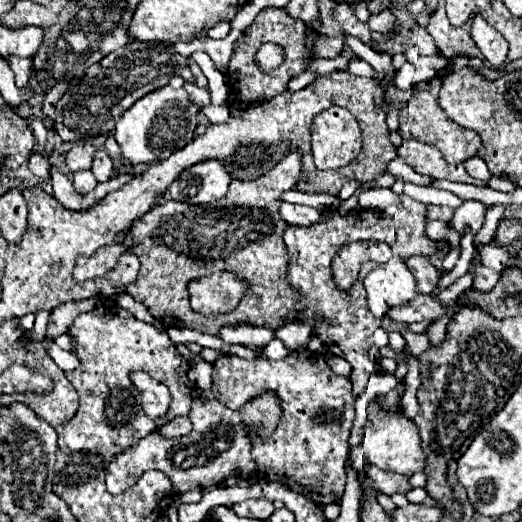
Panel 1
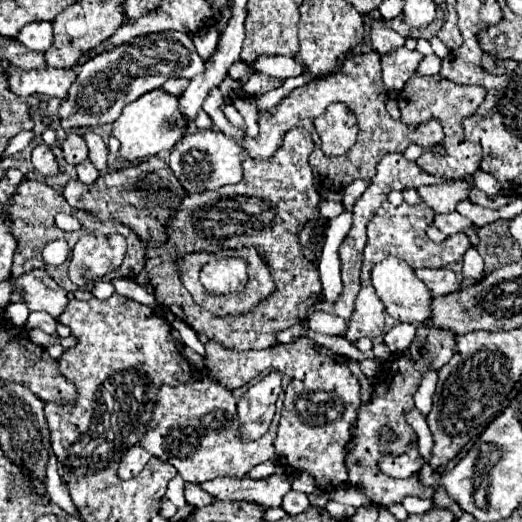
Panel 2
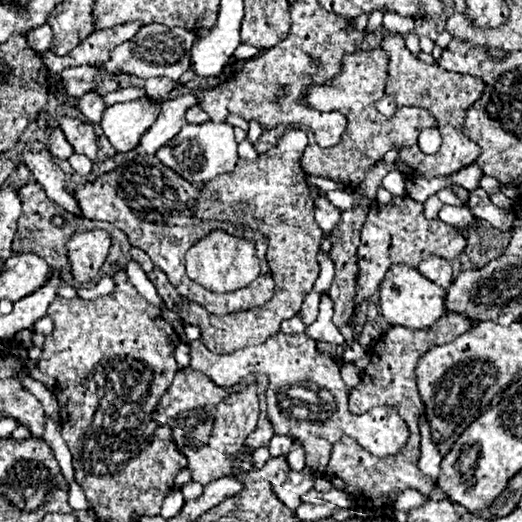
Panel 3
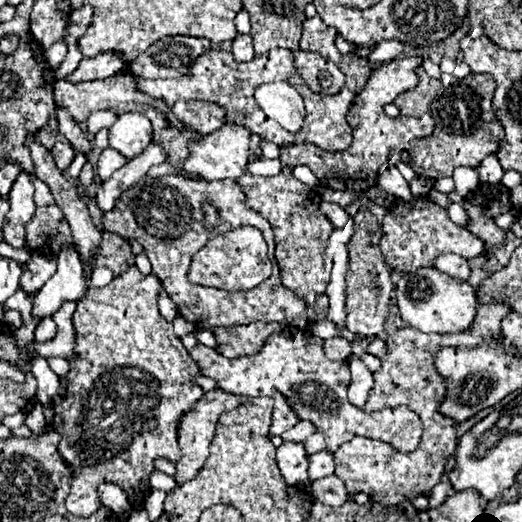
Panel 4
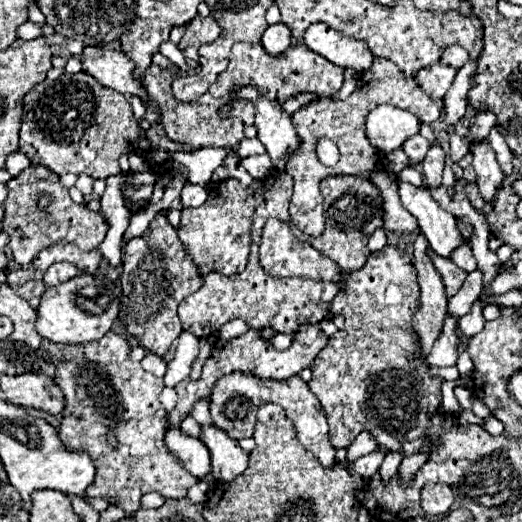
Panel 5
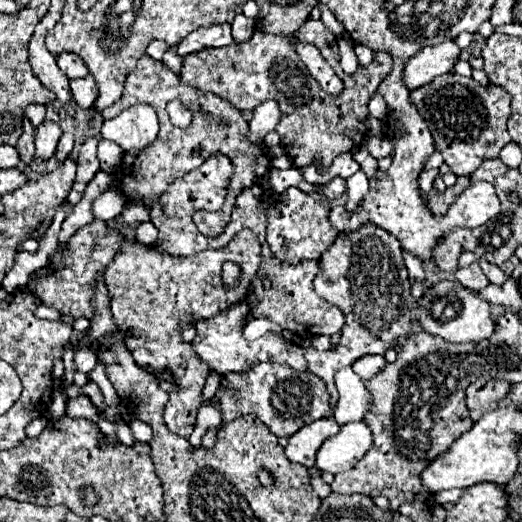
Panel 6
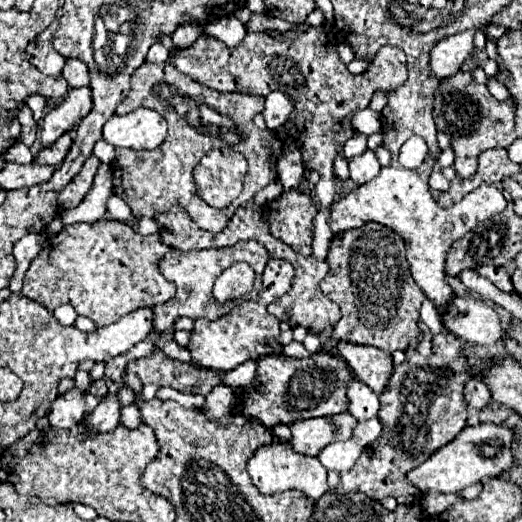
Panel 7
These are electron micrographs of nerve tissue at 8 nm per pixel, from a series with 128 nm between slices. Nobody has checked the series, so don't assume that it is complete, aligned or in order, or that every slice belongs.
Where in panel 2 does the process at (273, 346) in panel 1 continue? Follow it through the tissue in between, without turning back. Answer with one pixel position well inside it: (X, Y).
(338, 344)

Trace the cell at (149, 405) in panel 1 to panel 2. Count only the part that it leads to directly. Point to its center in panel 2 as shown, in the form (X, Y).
(195, 426)

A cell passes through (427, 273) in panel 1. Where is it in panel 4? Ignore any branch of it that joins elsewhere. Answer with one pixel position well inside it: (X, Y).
(455, 266)

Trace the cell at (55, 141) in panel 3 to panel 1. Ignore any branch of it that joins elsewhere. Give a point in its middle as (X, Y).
(81, 157)

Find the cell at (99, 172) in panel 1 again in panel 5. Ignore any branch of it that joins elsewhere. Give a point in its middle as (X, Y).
(455, 99)

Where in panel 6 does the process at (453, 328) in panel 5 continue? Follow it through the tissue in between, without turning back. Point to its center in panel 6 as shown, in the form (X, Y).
(85, 361)

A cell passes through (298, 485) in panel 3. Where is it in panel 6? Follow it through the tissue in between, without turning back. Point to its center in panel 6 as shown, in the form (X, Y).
(338, 454)

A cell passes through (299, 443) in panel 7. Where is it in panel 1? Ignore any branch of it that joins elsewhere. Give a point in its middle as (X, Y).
(251, 509)

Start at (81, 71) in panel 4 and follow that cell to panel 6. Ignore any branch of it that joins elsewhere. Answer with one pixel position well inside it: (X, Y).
(85, 92)

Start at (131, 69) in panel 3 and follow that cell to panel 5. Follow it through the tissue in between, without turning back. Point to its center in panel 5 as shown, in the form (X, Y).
(352, 54)

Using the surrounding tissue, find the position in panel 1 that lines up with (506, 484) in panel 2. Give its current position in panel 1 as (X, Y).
(507, 475)

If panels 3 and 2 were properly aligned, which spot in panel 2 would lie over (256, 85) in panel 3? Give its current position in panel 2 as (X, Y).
(266, 89)

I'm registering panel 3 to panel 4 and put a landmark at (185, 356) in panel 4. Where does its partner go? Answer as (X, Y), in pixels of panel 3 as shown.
(178, 346)

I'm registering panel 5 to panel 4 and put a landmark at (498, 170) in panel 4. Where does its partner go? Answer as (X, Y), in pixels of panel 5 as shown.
(26, 176)

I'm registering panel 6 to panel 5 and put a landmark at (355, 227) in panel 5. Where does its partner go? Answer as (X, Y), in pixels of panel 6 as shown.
(166, 227)

